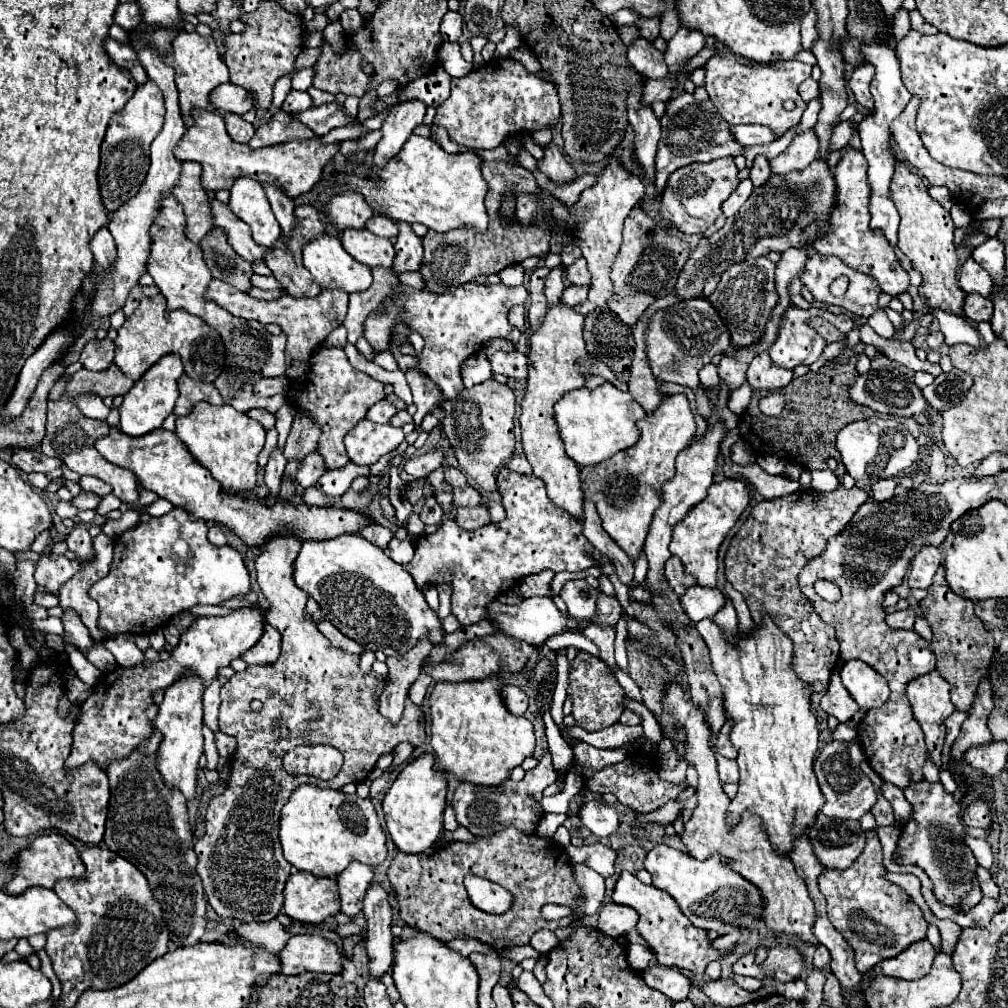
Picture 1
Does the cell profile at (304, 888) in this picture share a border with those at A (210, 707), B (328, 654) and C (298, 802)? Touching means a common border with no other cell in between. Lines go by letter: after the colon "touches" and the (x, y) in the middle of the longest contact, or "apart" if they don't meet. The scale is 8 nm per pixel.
A: apart
B: touches (283, 893)
C: touches (313, 873)

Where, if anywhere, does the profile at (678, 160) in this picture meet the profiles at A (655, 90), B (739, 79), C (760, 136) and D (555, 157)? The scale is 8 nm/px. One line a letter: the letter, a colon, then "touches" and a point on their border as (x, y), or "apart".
A: touches (671, 94)
B: touches (722, 116)
C: touches (736, 137)
D: apart

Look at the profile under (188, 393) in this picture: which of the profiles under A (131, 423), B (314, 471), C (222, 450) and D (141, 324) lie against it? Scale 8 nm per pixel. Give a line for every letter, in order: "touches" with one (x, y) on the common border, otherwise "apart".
A: touches (178, 391)
B: apart
C: touches (197, 403)
D: touches (197, 379)

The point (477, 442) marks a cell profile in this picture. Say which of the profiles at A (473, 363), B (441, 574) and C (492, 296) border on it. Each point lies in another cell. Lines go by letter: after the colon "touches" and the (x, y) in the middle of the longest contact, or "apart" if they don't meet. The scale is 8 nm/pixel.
A: touches (478, 383)
B: touches (496, 478)
C: touches (457, 395)

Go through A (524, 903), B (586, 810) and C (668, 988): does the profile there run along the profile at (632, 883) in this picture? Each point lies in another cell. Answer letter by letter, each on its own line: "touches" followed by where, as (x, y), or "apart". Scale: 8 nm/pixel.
A: apart
B: apart
C: touches (676, 968)

